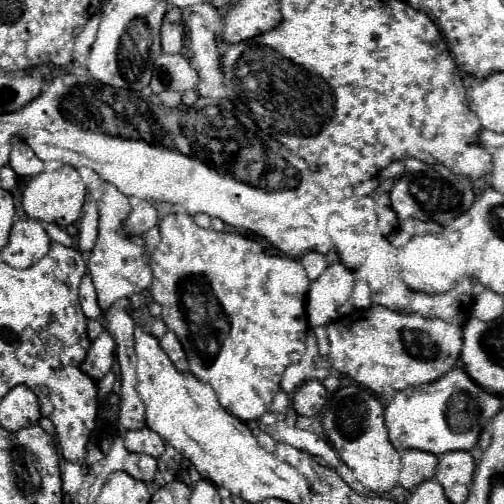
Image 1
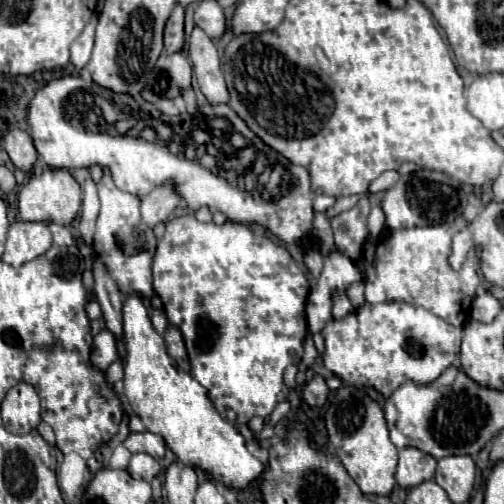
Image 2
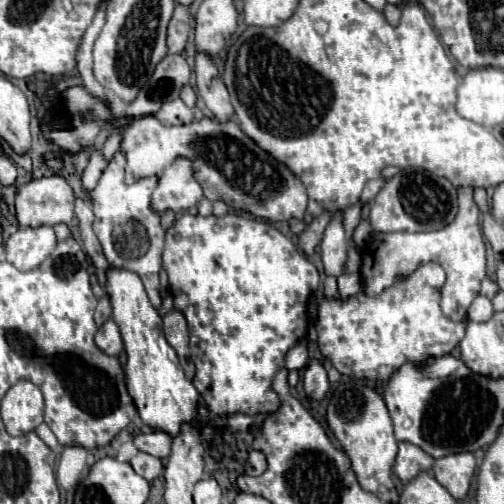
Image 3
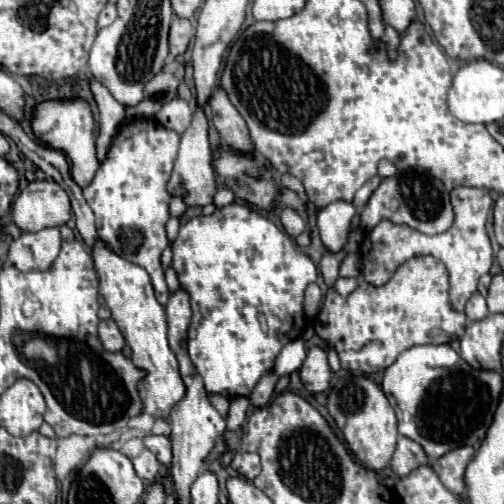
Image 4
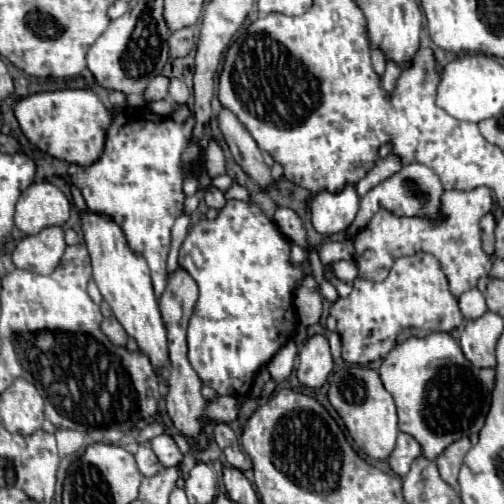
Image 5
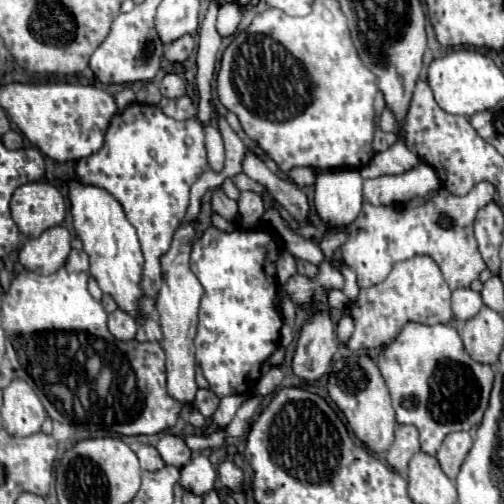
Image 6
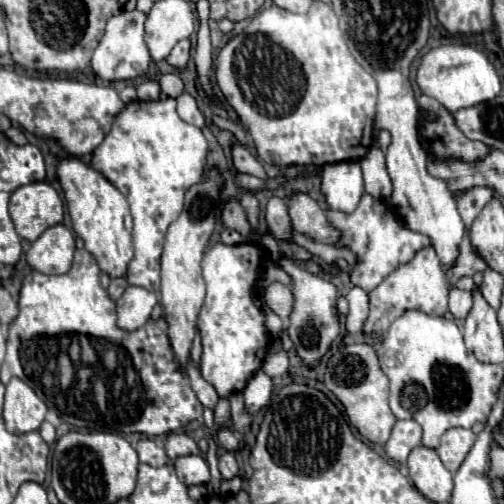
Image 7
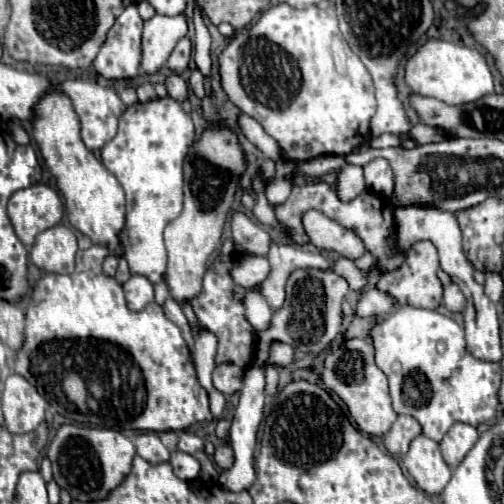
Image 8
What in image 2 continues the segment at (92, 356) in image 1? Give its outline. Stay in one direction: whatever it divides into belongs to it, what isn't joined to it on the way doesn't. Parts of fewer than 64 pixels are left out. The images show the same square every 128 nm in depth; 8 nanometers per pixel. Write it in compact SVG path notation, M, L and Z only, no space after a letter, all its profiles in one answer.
M102 330L94 336L92 350L94 350L94 358L96 358L94 364L96 364L98 370L106 370L118 358L114 336L108 330Z

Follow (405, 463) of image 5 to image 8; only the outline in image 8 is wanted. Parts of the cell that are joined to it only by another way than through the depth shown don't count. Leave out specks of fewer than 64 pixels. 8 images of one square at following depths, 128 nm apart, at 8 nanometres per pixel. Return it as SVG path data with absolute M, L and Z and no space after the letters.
M398 416L394 426L384 436L384 446L392 456L404 456L410 442L420 436L420 424L412 416Z

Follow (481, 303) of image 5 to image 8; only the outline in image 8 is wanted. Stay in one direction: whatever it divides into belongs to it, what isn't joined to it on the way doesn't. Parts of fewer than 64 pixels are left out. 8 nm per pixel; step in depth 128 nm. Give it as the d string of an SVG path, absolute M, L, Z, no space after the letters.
M456 284L444 286L444 306L450 312L464 312L464 304L466 304L466 296L460 292Z

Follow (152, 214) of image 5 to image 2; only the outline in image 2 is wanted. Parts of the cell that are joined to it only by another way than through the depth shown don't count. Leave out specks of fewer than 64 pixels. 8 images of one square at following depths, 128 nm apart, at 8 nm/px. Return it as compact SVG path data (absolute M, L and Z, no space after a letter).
M108 174L102 176L98 182L98 196L100 196L100 214L96 220L94 232L94 252L100 262L108 268L114 276L118 290L124 296L144 296L152 298L152 256L156 250L156 236L152 228L148 228L140 218L140 198L128 192L122 192L114 186Z

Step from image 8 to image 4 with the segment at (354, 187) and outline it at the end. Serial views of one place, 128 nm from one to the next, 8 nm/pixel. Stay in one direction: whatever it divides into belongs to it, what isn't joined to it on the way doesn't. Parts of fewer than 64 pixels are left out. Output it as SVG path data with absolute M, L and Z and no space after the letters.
M332 202L326 208L318 210L318 230L322 244L328 252L340 252L348 242L350 222L356 214L356 208L350 202Z

